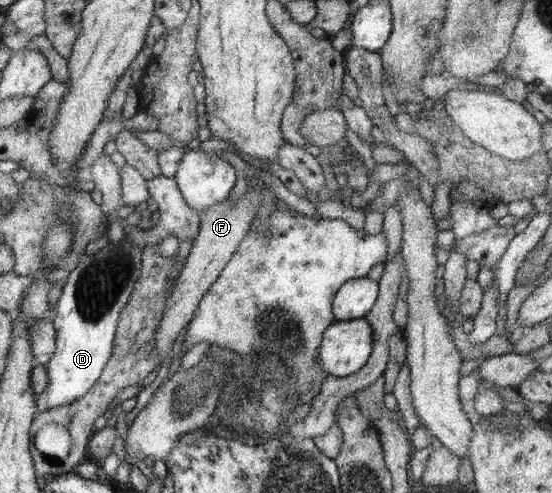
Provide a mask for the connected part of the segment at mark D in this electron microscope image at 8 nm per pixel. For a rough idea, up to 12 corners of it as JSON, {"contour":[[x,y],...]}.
{"contour":[[126,237],[84,255],[57,301],[43,410],[101,378],[141,274]]}

